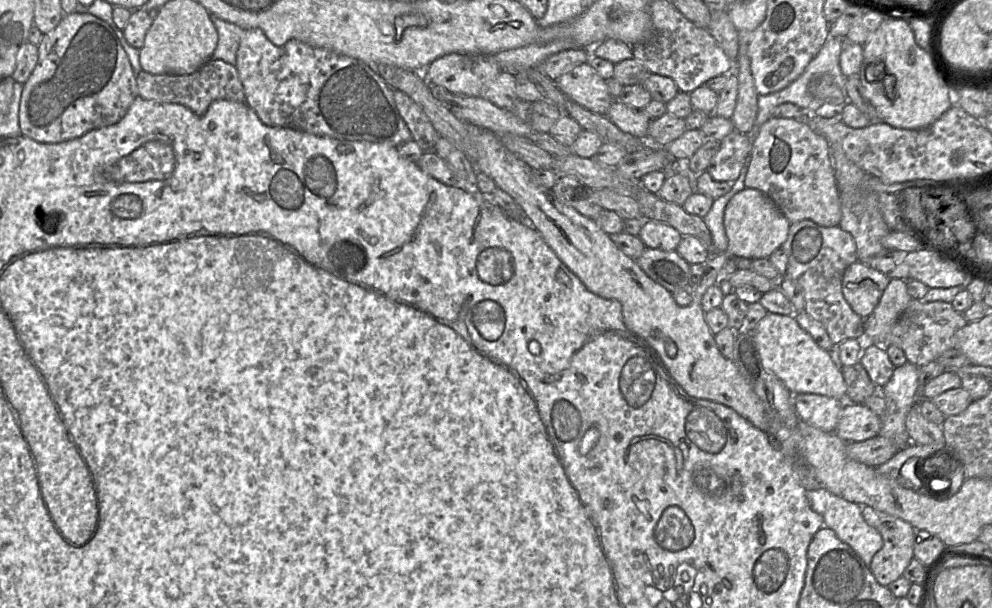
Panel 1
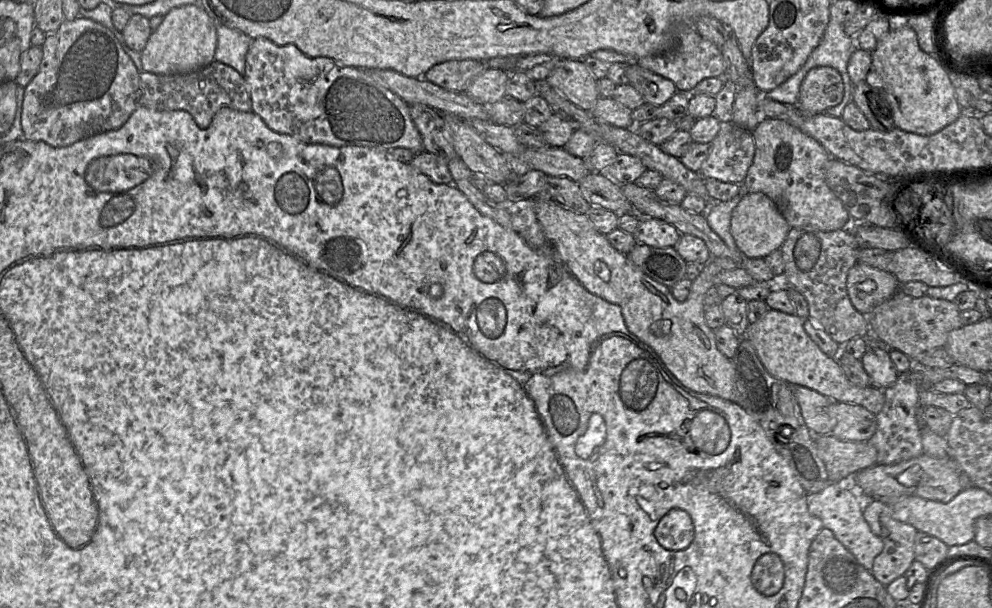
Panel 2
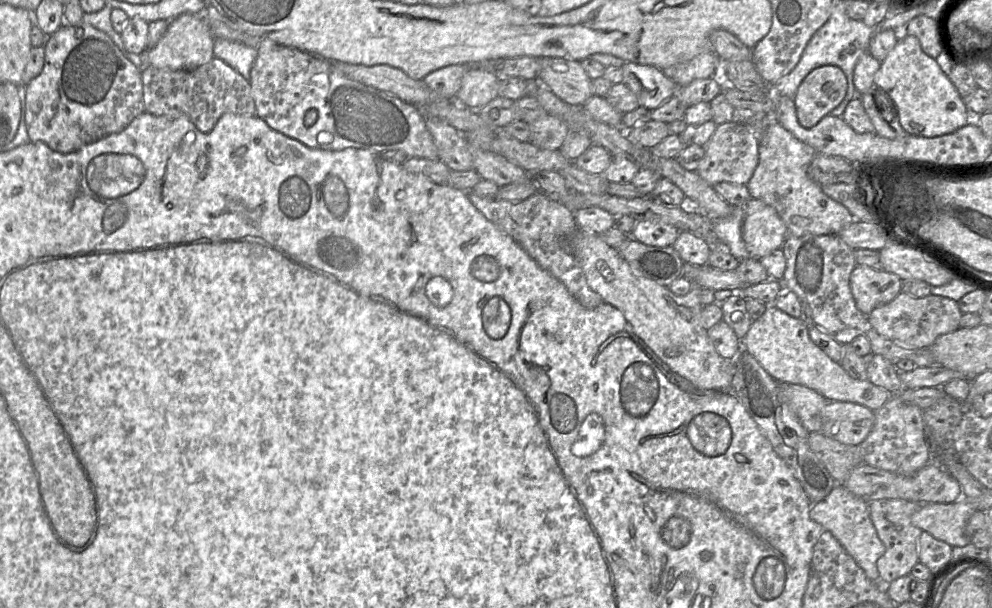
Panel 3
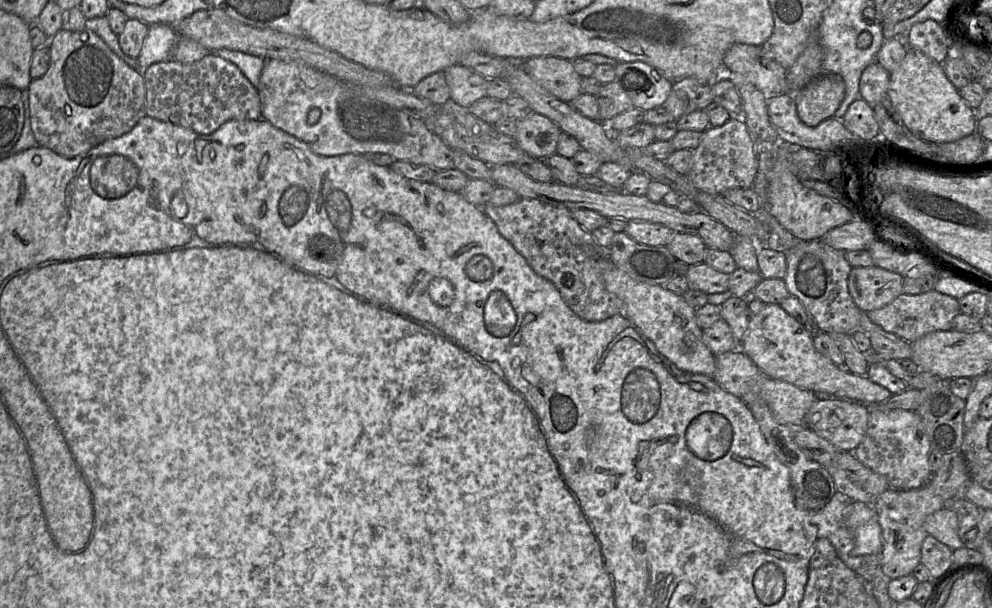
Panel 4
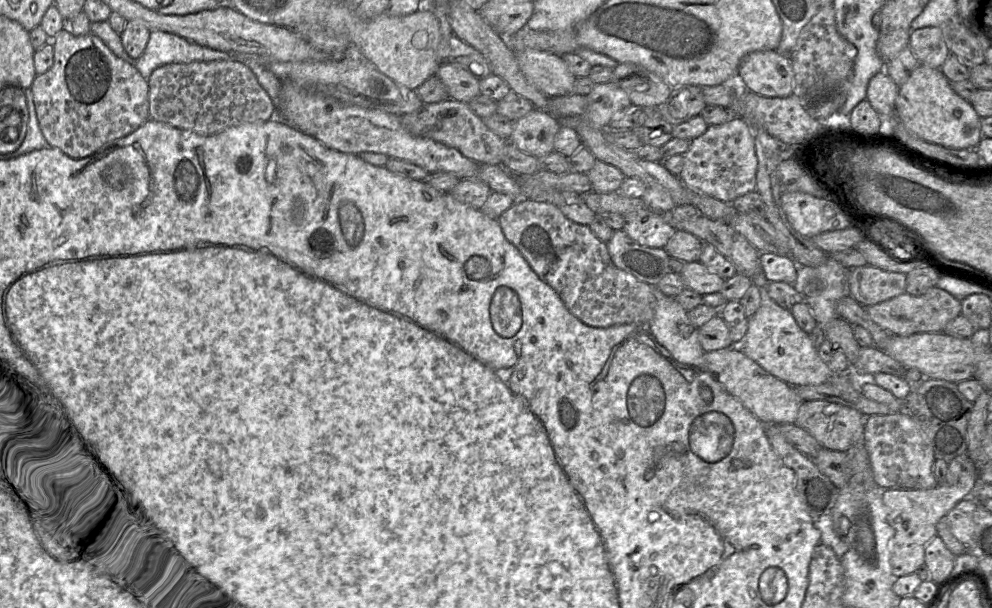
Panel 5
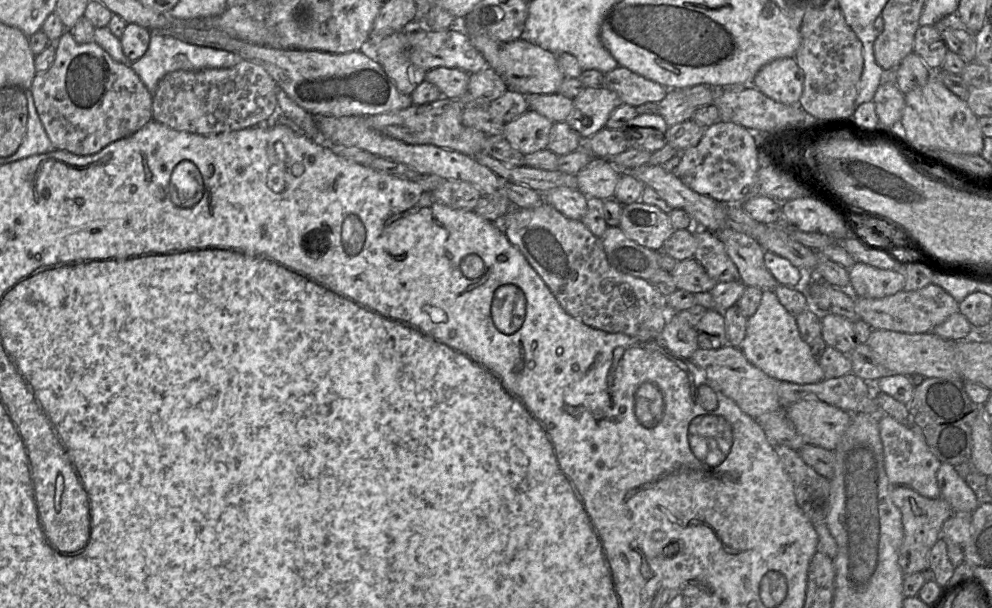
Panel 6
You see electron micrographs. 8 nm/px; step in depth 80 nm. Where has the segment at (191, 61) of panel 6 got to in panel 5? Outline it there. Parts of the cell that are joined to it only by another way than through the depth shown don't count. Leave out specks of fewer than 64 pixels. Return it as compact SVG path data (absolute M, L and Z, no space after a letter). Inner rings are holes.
M151 30L146 48L134 67L147 80L156 68L165 64L231 59L230 53L198 45L172 33Z

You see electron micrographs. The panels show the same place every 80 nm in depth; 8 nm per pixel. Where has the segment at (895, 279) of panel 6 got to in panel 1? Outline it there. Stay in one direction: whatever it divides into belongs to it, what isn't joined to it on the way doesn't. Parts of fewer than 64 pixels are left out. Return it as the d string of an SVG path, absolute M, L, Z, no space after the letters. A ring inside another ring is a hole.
M857 261L842 277L842 293L852 310L866 319L877 306L890 278L869 265Z

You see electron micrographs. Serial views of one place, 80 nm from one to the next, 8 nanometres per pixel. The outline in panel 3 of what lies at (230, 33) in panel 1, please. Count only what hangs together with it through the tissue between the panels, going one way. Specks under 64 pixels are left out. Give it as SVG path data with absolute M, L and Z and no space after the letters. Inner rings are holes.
M215 38L213 54L249 81L250 71L257 57L256 48L228 39Z

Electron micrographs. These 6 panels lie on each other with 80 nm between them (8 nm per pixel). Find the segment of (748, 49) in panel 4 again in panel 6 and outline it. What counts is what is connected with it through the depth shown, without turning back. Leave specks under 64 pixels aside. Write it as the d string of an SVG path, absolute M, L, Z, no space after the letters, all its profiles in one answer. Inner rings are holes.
M785 57L764 65L752 85L771 99L792 105L799 102L803 83L804 74L794 57Z

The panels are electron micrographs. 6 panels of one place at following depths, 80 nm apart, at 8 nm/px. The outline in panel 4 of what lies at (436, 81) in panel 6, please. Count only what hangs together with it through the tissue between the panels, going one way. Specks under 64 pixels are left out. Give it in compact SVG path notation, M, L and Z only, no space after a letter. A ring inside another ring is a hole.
M462 64L452 65L444 70L454 104L469 108L475 101L486 96L487 79Z

